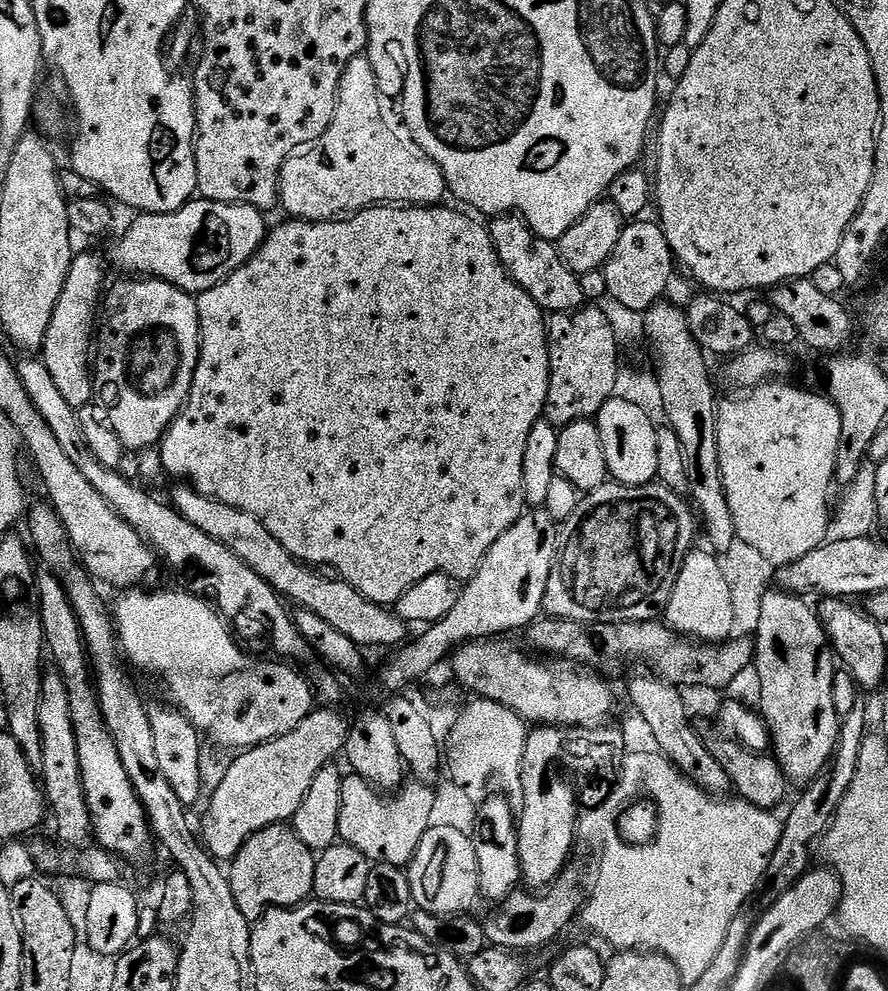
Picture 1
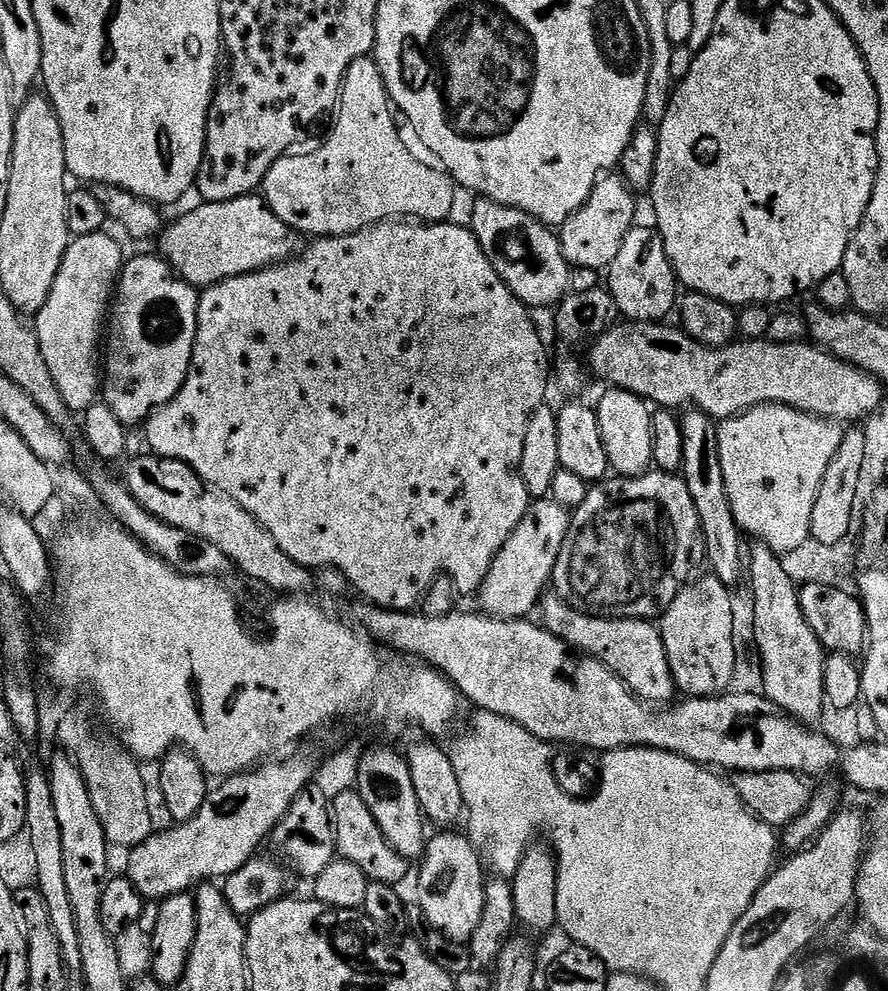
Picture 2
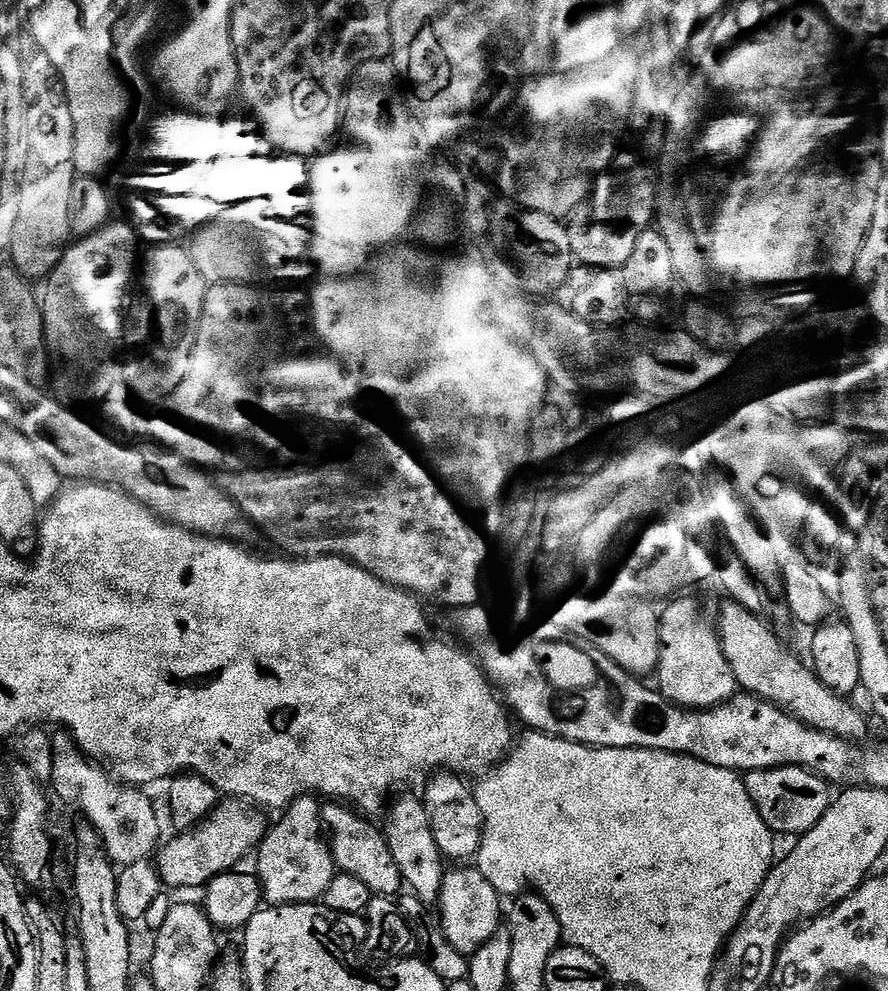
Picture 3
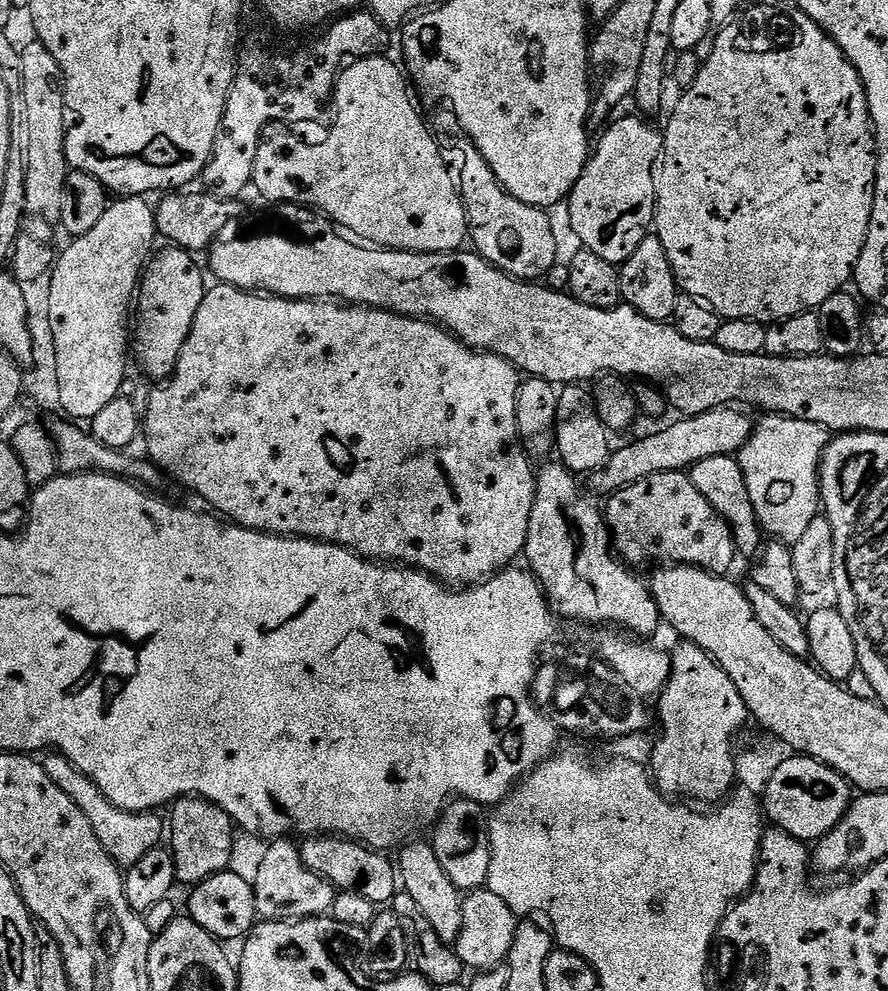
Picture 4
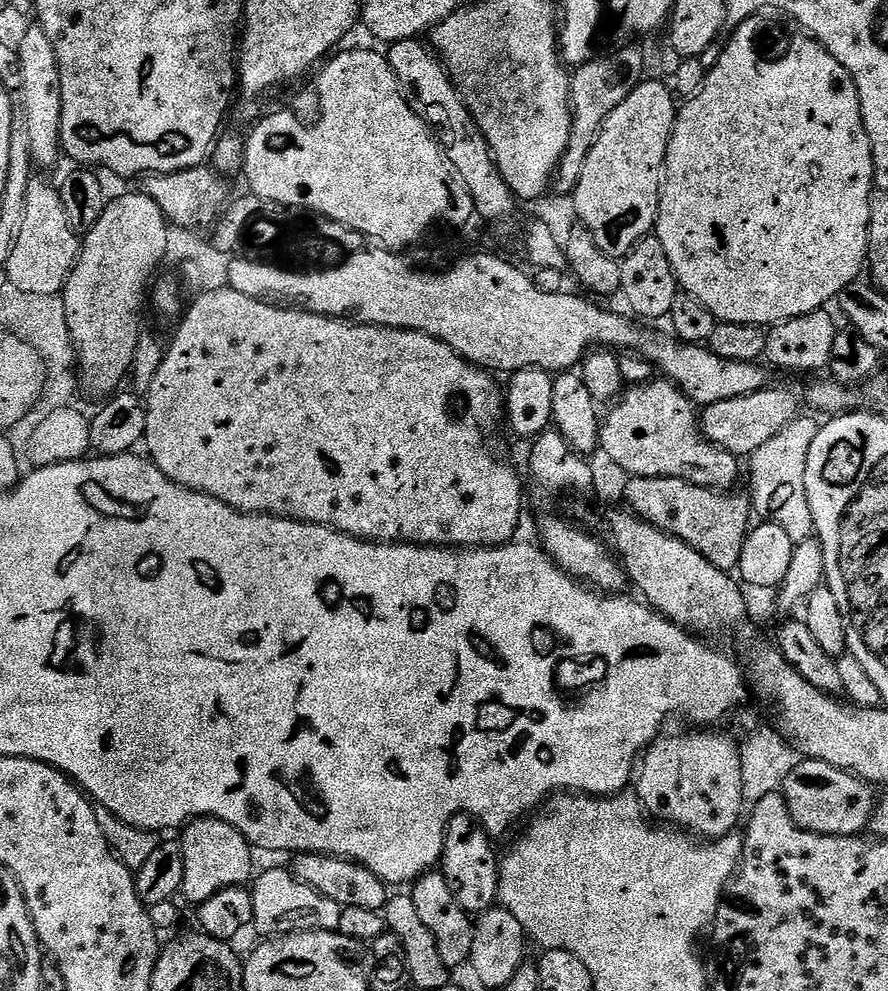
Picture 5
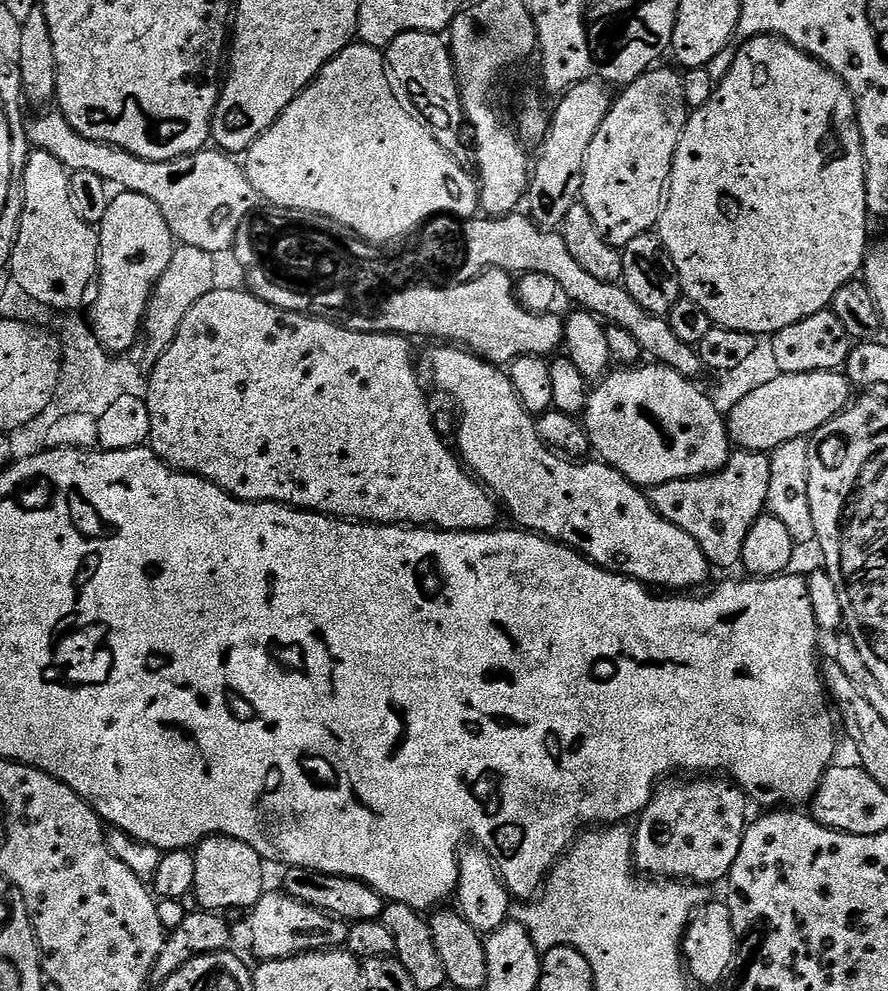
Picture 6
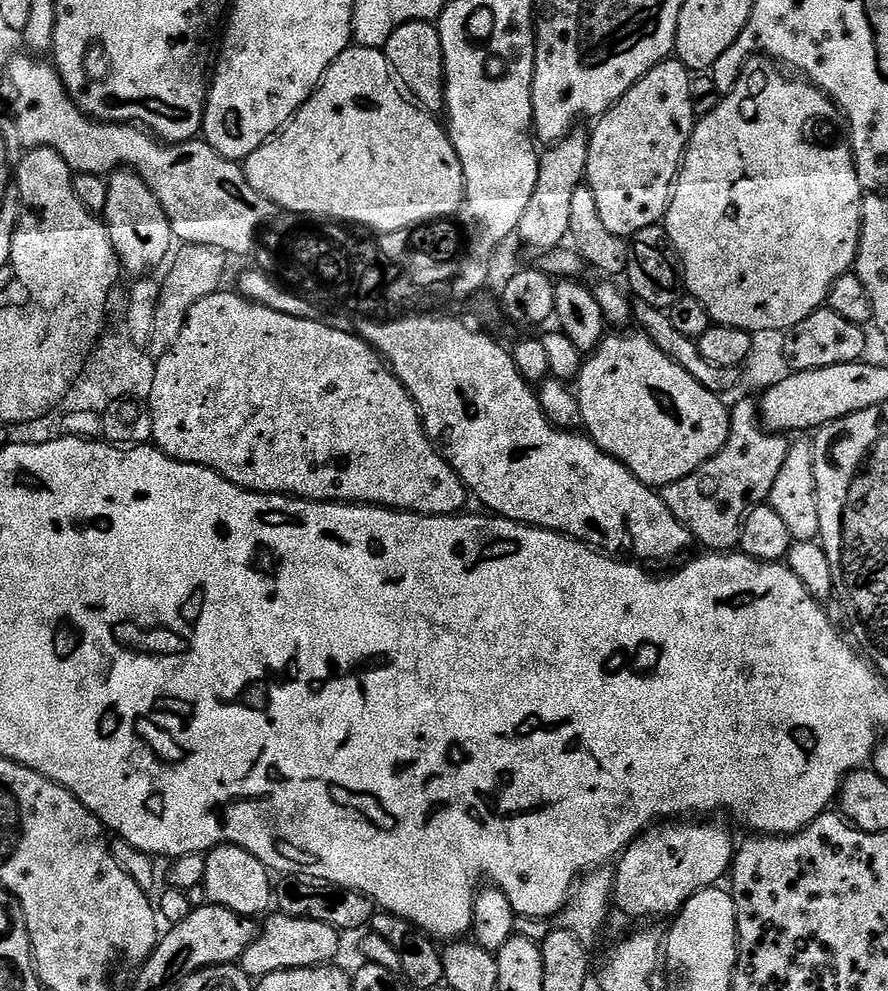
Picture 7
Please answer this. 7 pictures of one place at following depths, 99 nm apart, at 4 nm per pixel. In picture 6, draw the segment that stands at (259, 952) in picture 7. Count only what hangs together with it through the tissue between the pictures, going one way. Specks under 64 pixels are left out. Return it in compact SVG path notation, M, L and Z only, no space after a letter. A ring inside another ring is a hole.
M283 890L265 891L260 901L250 910L252 916L248 920L248 928L252 931L252 948L256 951L256 960L263 962L265 960L281 960L287 956L295 956L297 952L306 952L309 950L323 950L327 947L338 948L347 945L349 925L344 922L337 922L327 912L318 910L306 902L298 902L289 896Z

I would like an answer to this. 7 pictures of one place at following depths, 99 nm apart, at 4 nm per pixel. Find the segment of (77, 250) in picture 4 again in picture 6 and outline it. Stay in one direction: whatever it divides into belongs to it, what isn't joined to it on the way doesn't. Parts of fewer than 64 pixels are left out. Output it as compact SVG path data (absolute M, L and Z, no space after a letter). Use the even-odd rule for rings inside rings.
M123 190L109 199L98 235L100 253L96 267L100 289L95 289L90 300L90 306L96 309L96 332L108 348L126 348L131 353L141 339L141 324L152 290L165 273L177 245L166 218L162 218L162 210L150 198Z

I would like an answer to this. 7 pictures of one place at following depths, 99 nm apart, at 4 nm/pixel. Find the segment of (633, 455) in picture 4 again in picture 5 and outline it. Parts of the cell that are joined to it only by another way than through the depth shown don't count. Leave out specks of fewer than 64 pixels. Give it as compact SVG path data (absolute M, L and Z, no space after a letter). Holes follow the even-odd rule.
M766 386L749 396L730 398L707 405L699 413L700 433L714 446L733 452L737 458L751 457L763 444L770 442L789 422L801 415L800 400L788 388Z

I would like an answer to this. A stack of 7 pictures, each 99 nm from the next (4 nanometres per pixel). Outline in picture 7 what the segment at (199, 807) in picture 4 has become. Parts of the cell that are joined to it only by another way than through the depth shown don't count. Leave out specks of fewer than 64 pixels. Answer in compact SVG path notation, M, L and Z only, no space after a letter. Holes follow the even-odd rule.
M219 844L204 856L204 861L206 874L202 892L208 895L207 899L211 903L237 912L239 916L245 918L263 917L273 907L274 880L271 880L273 877L270 875L270 869L261 860L254 858L254 854L233 844Z

